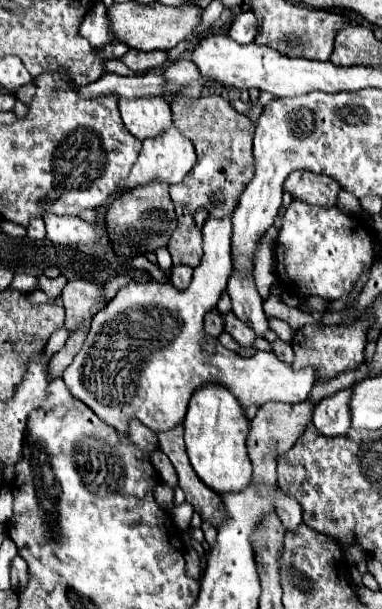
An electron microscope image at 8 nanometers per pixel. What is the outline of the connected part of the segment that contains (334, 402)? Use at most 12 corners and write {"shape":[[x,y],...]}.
{"shape":[[353,387],[321,399],[313,423],[323,435],[349,431]]}

